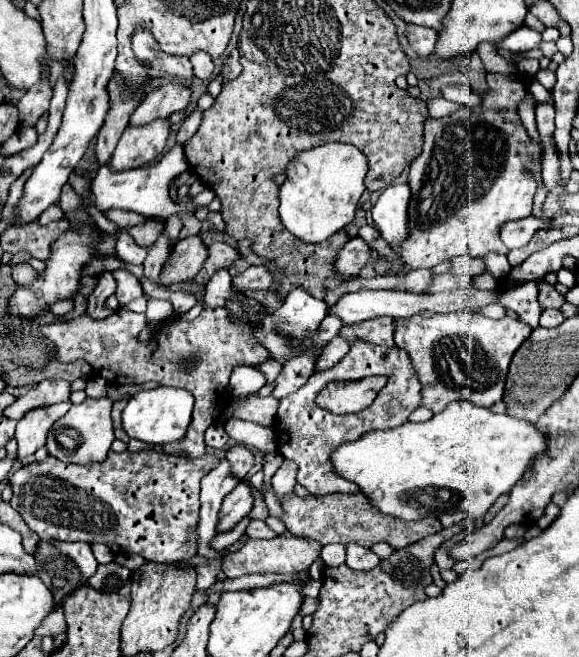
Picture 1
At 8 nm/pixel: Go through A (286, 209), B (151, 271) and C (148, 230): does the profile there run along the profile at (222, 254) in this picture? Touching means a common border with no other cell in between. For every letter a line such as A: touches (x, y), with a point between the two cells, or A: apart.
A: apart
B: apart
C: apart

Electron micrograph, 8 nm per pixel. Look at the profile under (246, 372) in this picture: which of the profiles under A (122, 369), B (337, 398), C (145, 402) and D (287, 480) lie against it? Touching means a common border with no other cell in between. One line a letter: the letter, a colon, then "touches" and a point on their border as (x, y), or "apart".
A: touches (233, 370)
B: apart
C: apart
D: apart

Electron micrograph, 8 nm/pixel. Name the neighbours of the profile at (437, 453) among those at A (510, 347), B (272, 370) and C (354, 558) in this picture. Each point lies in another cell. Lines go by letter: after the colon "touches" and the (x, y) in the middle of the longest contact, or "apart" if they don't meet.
A: touches (462, 399)
B: apart
C: apart

